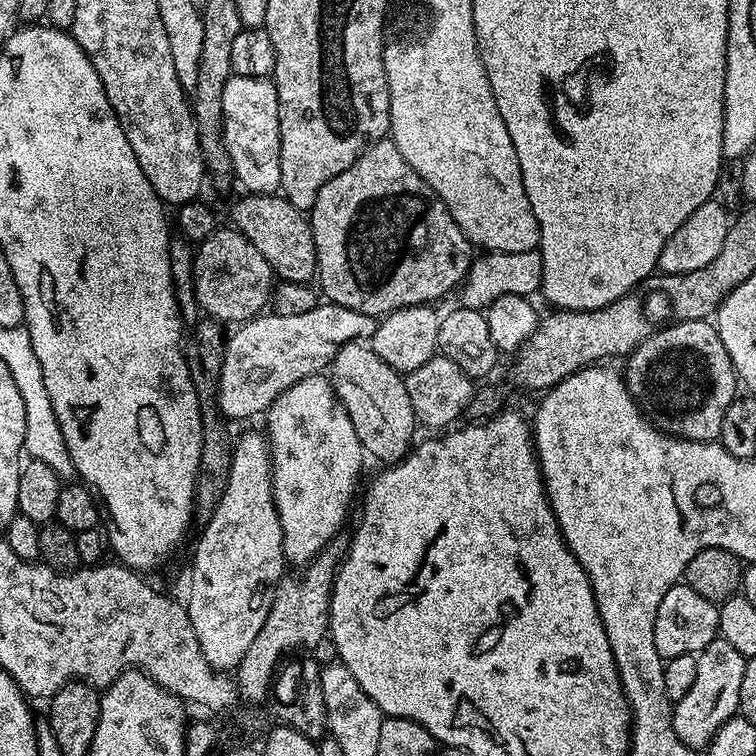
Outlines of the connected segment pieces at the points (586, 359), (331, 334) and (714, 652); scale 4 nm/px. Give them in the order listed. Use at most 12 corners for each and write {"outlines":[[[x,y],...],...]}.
{"outlines":[[[628,293],[592,311],[545,315],[512,380],[545,392],[651,335]],[[331,302],[261,314],[227,337],[216,406],[267,413],[377,317]],[[719,638],[672,706],[674,734],[707,749],[739,713],[745,659]]]}

